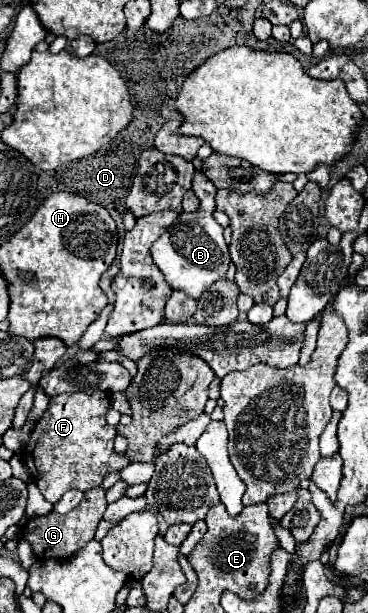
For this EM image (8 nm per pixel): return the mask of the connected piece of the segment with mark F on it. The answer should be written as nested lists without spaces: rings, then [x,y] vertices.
[[[94,391],[94,393],[64,393],[56,395],[50,399],[48,409],[36,423],[30,441],[26,443],[26,449],[22,451],[24,461],[28,461],[30,473],[34,477],[34,483],[38,485],[40,493],[44,495],[46,501],[56,503],[68,489],[80,489],[88,491],[92,487],[98,487],[106,473],[120,471],[122,467],[128,465],[126,455],[114,455],[114,427],[106,423],[106,411],[110,407],[110,397],[108,393]]]

